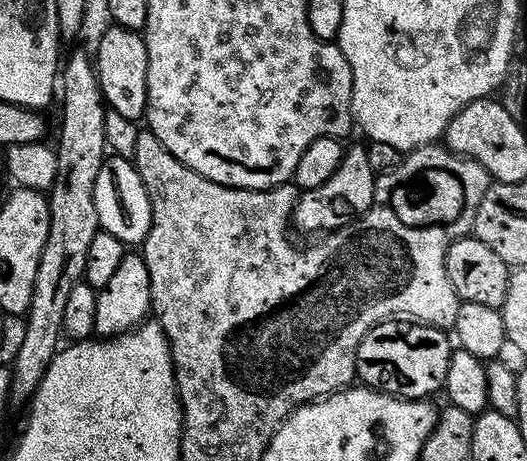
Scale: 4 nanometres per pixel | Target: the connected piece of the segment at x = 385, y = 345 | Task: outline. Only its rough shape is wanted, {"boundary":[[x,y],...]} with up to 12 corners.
{"boundary":[[399,317],[357,345],[360,384],[396,399],[444,390],[452,336]]}

